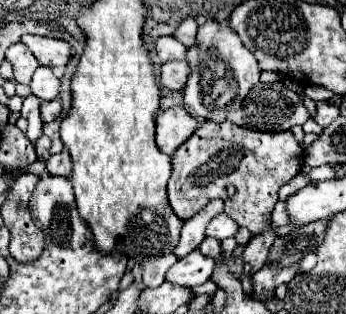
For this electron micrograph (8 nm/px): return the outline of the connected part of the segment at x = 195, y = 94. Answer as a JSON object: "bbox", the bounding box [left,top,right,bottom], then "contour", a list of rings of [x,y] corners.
{"bbox":[185,21,259,123],"contour":[[[207,21],[197,29],[197,43],[187,49],[187,63],[191,75],[185,83],[185,105],[197,117],[221,123],[229,111],[239,109],[249,89],[259,83],[259,67],[253,53],[239,41],[231,27],[221,27],[217,21]]]}

